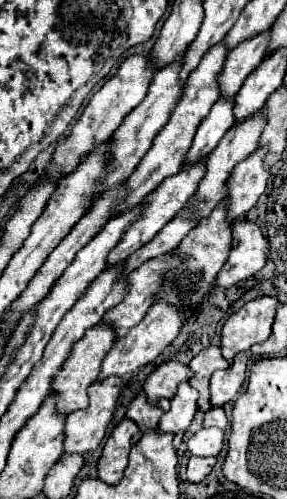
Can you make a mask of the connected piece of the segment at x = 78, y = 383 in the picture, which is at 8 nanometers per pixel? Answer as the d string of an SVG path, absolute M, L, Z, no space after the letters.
M101 322L99 326L93 326L91 330L87 330L85 336L81 338L81 342L75 344L71 356L63 364L63 370L53 380L53 392L59 394L59 402L57 402L57 410L59 412L71 414L71 412L75 412L79 408L87 408L89 406L87 388L99 378L101 362L107 356L107 352L111 350L113 344L115 344L115 330L113 330L111 324L105 324L105 322Z

